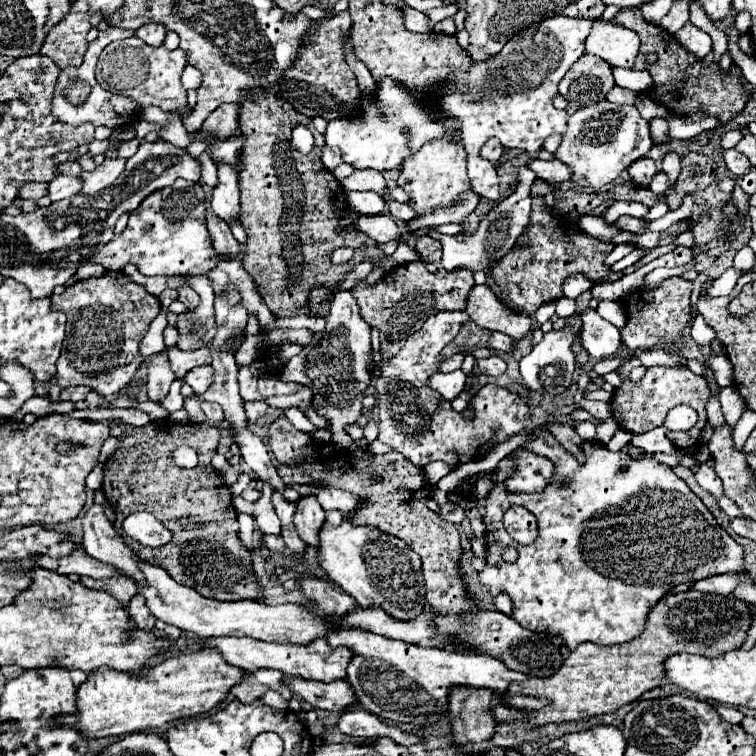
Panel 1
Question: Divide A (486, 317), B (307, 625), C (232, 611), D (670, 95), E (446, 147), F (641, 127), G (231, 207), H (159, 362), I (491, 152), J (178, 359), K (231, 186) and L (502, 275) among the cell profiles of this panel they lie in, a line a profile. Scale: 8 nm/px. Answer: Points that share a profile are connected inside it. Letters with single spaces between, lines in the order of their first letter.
A
B C
D
E
F
G K
H
I
J
L

